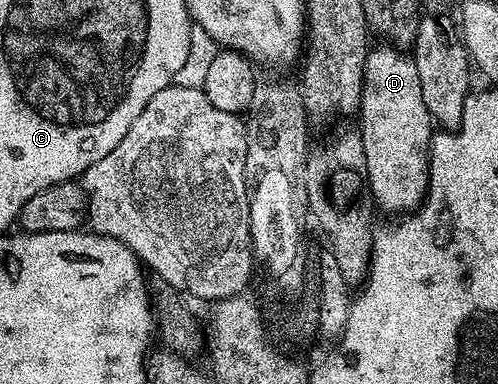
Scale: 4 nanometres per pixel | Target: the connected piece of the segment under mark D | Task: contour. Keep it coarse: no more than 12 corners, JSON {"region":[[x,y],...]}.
{"region":[[372,47],[357,127],[387,212],[427,198],[433,121],[414,59]]}

